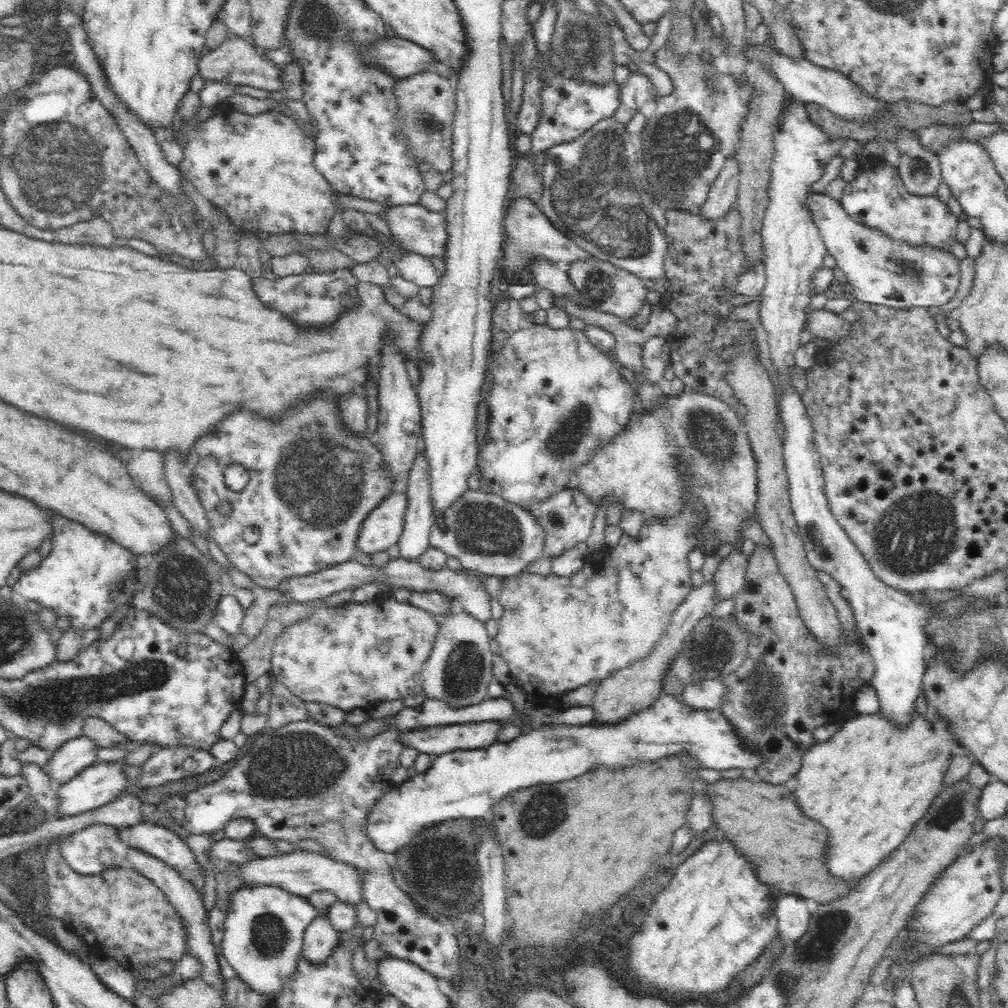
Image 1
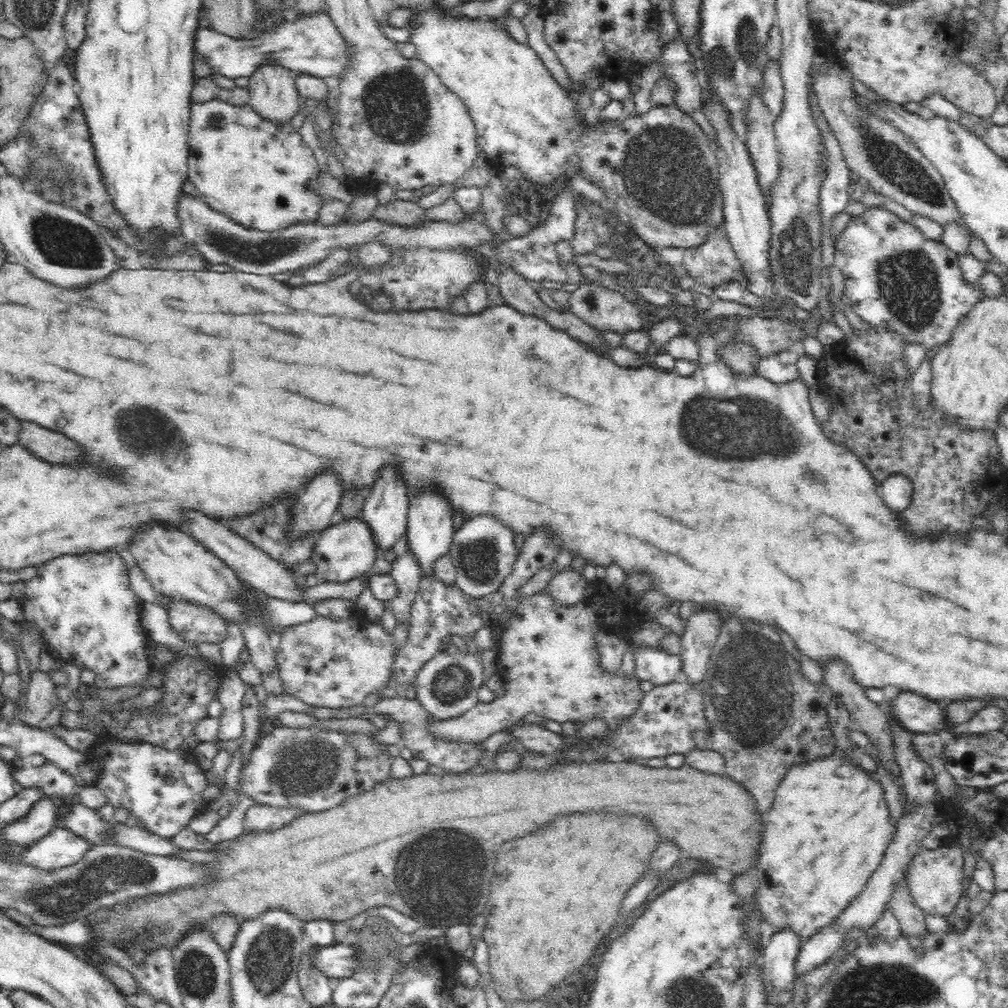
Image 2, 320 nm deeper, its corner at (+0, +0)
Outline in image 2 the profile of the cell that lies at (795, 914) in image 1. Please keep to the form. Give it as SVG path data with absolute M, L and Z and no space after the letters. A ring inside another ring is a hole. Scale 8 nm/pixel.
M789 926L777 928L770 938L769 944L763 946L761 957L762 975L766 976L776 990L790 991L796 986L794 982L794 960L801 947L802 938L796 930Z

